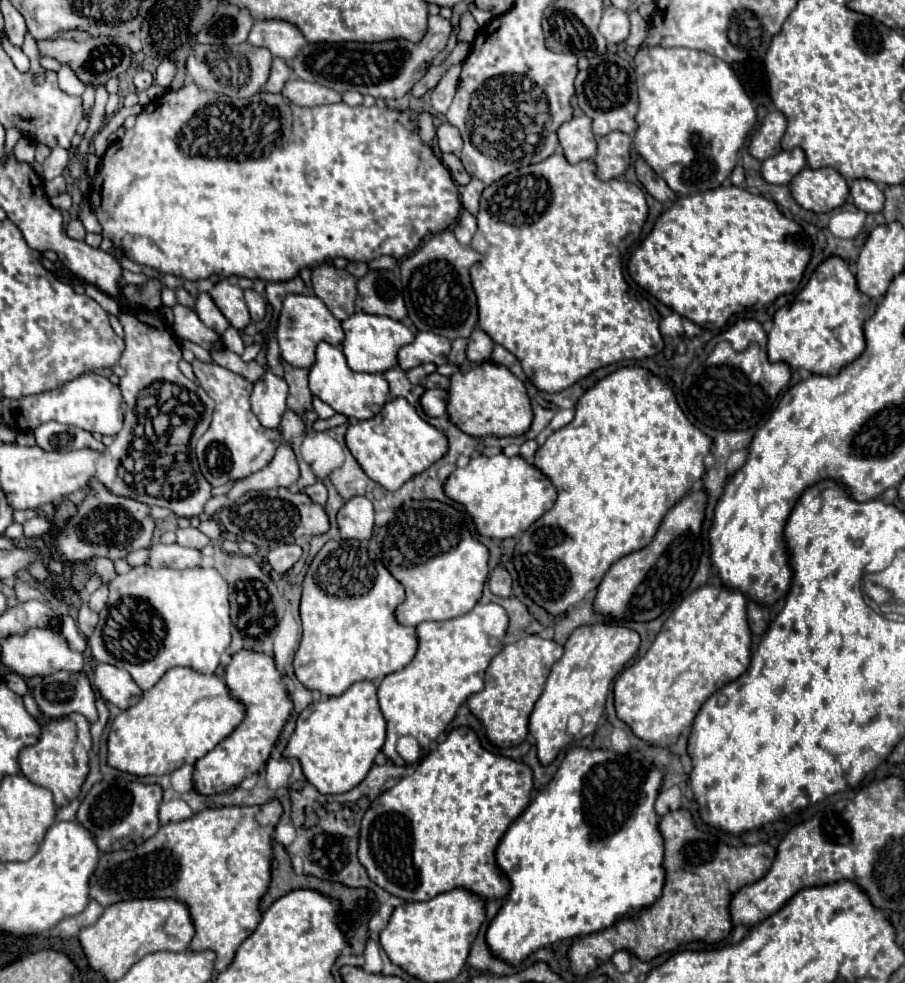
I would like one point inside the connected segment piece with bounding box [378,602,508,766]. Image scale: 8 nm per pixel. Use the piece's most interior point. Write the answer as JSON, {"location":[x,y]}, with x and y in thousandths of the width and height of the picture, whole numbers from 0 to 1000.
{"location":[465,712]}

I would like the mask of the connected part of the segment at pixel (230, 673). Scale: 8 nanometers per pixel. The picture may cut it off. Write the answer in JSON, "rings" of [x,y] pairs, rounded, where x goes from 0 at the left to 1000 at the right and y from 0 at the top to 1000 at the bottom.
{"rings":[[[281,661],[261,663],[256,667],[256,673],[250,678],[248,692],[256,706],[272,716],[272,730],[252,751],[248,751],[236,763],[232,763],[225,771],[217,775],[214,800],[225,810],[250,806],[259,800],[265,800],[270,791],[287,785],[294,779],[298,763],[323,724],[323,712],[312,694],[314,688],[305,680],[303,667],[298,665]]]}

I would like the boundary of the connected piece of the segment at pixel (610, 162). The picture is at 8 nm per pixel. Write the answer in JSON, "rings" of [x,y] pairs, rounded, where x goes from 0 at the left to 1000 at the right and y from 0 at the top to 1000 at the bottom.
{"rings":[[[674,134],[661,140],[661,153],[656,159],[659,179],[663,183],[685,181],[696,167],[698,140],[690,134]]]}

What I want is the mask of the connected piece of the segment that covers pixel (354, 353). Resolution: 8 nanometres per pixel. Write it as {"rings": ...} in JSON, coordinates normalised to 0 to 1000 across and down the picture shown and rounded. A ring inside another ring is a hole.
{"rings":[[[393,315],[387,323],[382,323],[378,328],[378,334],[382,340],[378,348],[378,356],[385,366],[385,372],[391,378],[427,378],[429,374],[435,374],[440,354],[457,346],[457,340],[444,328],[433,326],[429,321],[404,319],[400,315]]]}

